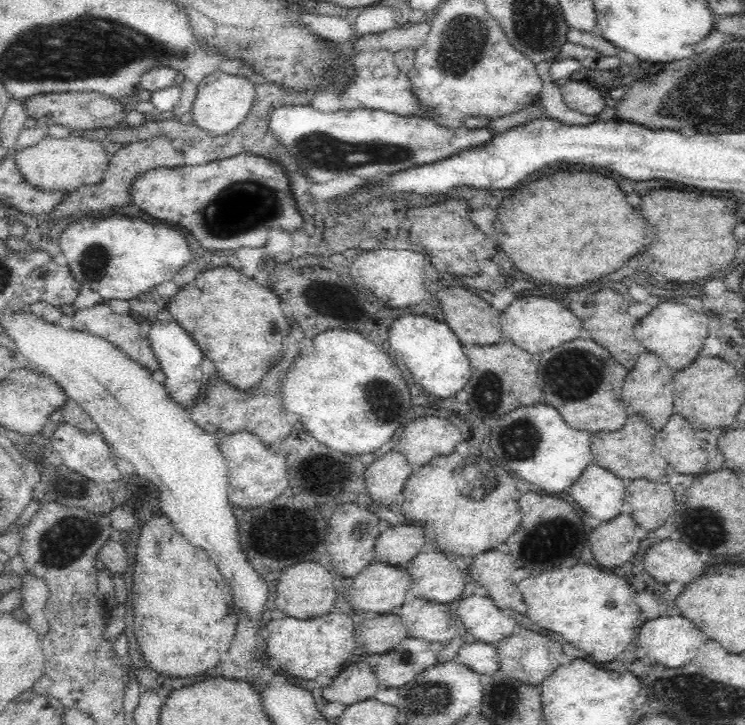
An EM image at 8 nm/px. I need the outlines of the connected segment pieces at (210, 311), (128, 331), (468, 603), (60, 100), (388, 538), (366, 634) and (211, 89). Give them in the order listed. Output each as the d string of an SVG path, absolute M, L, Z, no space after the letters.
M218 266L201 272L174 296L167 299L167 311L201 348L203 355L216 365L219 377L238 390L248 390L261 382L270 368L274 354L280 350L284 336L290 332L290 317L284 302L270 286L246 278L239 269Z
M107 302L77 310L72 328L105 338L150 372L160 369L149 338L140 334L138 322L128 313L114 313Z
M473 594L460 599L457 606L456 618L460 619L475 640L491 644L494 648L517 629L512 615L502 613L488 595Z
M94 92L36 93L36 96L24 101L26 115L36 119L40 124L59 124L72 130L92 130L95 128L116 127L124 124L126 119L124 105L118 99L110 99Z
M391 525L375 542L375 558L388 565L406 567L423 550L428 531L421 525Z
M397 611L366 616L362 621L359 650L368 654L384 654L411 636Z
M219 72L205 76L198 85L197 92L191 108L192 123L214 138L234 130L249 113L256 98L255 86L251 80L241 75Z

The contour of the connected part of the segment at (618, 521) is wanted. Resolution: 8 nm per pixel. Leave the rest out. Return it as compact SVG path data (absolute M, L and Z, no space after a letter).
M627 509L618 517L602 522L598 528L594 528L594 532L590 534L590 546L592 546L595 560L598 560L602 566L606 566L608 571L610 571L610 568L615 569L628 561L632 561L636 552L638 552L641 541L636 537L636 528L637 524Z

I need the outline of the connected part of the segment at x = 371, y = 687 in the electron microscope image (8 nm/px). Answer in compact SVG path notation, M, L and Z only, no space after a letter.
M358 662L342 669L332 678L331 684L322 688L322 694L328 703L351 705L372 698L380 687L375 667L366 662Z

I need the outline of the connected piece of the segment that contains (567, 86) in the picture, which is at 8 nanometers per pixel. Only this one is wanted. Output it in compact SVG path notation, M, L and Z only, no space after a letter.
M562 81L560 92L570 110L585 115L596 116L606 107L607 94L601 95L594 87L581 81Z

